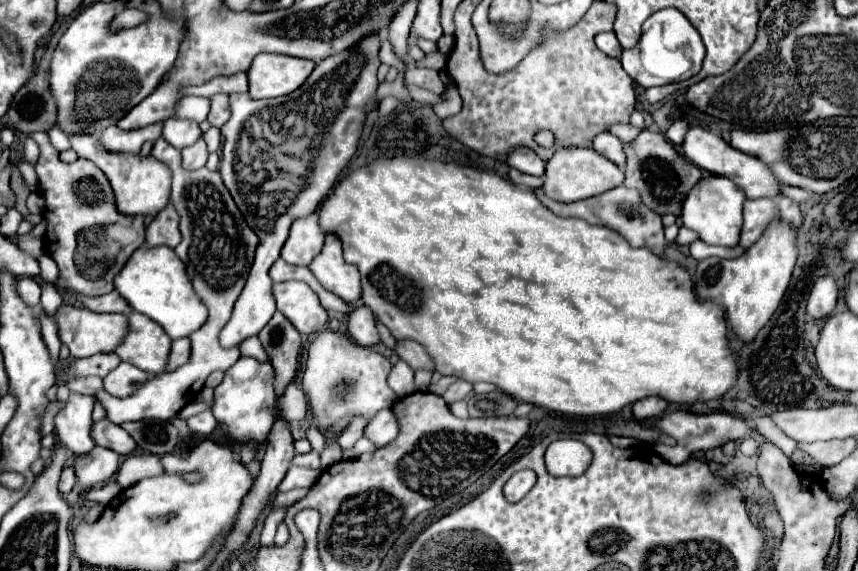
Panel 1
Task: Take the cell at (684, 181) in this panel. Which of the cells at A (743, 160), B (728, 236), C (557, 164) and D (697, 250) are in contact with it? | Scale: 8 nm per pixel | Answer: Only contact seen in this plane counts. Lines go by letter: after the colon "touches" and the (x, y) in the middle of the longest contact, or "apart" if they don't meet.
A: touches (690, 161)
B: touches (687, 196)
C: touches (624, 174)
D: apart

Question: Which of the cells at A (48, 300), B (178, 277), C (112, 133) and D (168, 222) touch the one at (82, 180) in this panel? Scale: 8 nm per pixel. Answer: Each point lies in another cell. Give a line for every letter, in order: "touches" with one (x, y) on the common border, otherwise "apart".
A: touches (57, 288)
B: touches (123, 266)
C: apart
D: touches (144, 236)

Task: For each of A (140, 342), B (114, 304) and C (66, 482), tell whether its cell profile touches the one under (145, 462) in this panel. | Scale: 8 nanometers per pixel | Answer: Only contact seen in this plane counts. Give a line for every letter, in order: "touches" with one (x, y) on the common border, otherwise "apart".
A: apart
B: apart
C: apart

